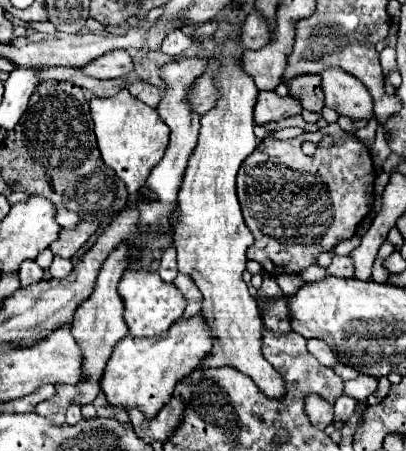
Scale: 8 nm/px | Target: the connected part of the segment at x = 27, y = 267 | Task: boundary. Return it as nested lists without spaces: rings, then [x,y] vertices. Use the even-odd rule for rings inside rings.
[[[31,260],[23,262],[21,268],[19,268],[19,280],[21,280],[21,286],[25,288],[25,286],[29,286],[29,284],[33,284],[33,282],[43,280],[43,274],[45,274],[45,272],[37,266],[37,262],[31,262]]]

